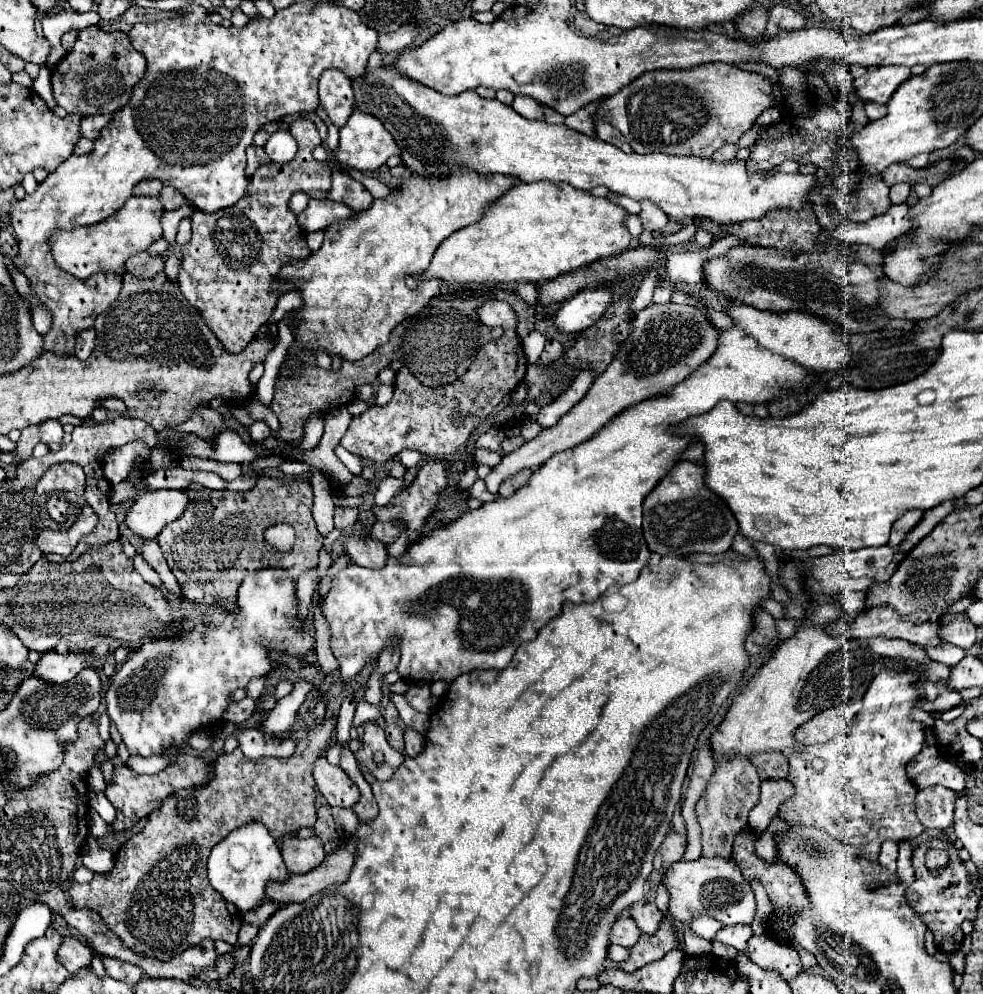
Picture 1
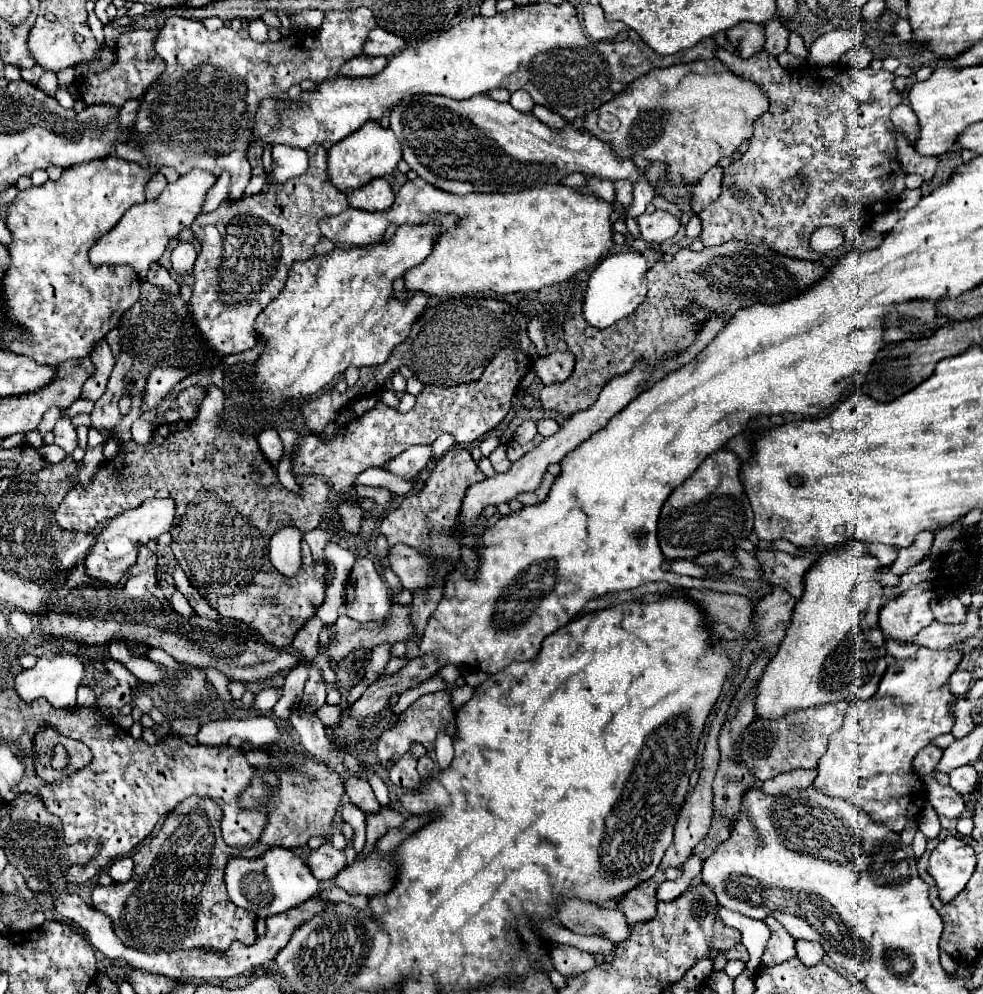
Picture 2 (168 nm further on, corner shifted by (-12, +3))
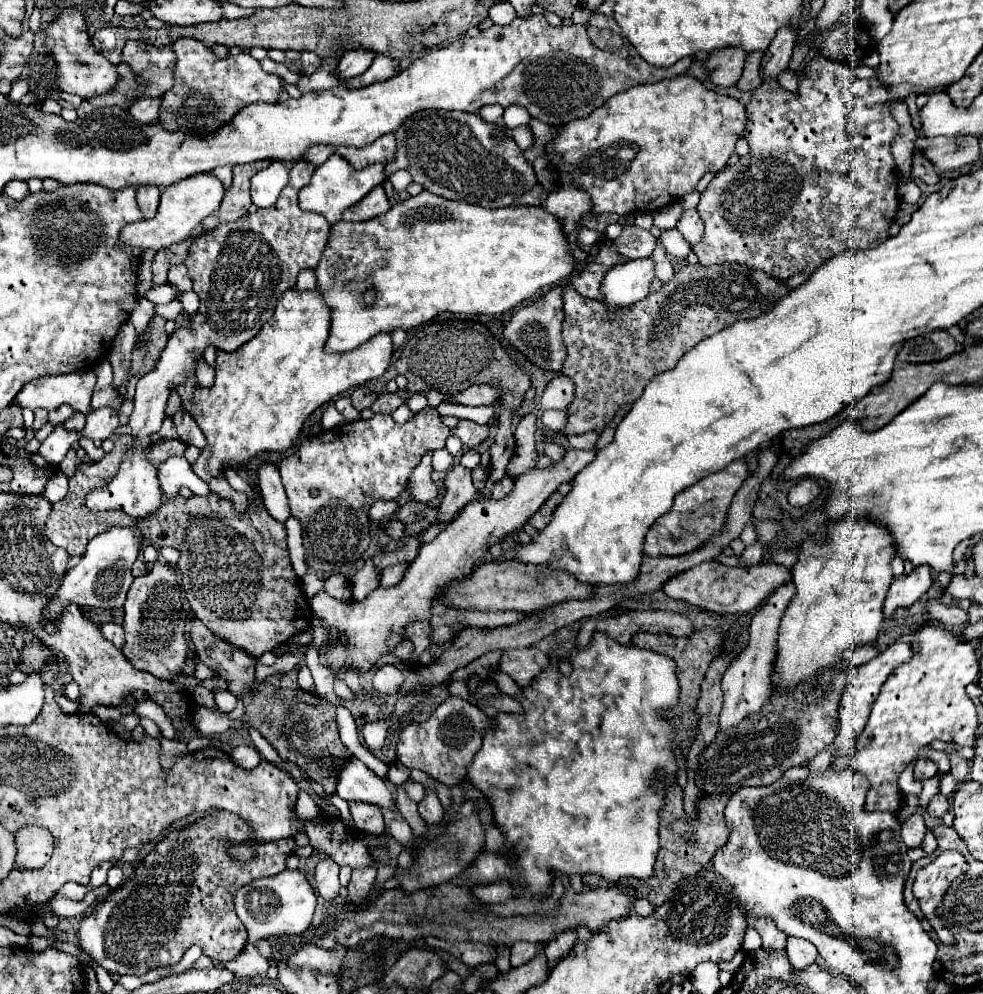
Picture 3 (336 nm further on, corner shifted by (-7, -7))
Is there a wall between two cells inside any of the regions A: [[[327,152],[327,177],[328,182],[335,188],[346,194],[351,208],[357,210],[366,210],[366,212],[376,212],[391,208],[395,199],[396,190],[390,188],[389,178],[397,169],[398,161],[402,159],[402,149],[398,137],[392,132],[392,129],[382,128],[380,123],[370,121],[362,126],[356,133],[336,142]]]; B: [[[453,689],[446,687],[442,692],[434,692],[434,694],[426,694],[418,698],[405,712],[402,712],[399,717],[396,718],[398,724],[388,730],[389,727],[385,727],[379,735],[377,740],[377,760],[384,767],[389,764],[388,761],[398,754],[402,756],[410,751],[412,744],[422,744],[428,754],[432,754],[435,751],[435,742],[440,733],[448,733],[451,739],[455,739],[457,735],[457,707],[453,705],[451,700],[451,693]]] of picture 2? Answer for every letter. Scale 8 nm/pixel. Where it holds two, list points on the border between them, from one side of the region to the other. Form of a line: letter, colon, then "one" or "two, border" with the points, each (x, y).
A: two, border (388, 178), (386, 176), (374, 177), (359, 188), (349, 189), (345, 193)
B: one

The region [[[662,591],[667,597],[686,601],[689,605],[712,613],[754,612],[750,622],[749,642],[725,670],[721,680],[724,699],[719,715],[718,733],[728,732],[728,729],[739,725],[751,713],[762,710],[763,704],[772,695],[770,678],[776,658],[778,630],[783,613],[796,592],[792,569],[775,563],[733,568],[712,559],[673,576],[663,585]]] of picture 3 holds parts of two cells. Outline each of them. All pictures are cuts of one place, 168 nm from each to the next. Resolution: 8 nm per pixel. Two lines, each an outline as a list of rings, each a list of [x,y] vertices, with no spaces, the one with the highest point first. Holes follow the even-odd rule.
[[[717,560],[703,562],[690,570],[673,576],[663,585],[667,597],[686,601],[719,614],[747,613],[758,609],[777,588],[792,582],[792,569],[775,563],[759,563],[755,566],[731,567]]]
[[[793,581],[777,588],[776,592],[770,594],[766,601],[755,610],[750,622],[749,642],[741,653],[738,653],[734,662],[723,673],[721,686],[723,689],[723,704],[719,715],[718,733],[728,732],[728,729],[739,725],[751,713],[758,713],[763,709],[763,704],[772,695],[771,675],[776,658],[778,630],[780,628],[781,618],[787,605],[796,589]]]

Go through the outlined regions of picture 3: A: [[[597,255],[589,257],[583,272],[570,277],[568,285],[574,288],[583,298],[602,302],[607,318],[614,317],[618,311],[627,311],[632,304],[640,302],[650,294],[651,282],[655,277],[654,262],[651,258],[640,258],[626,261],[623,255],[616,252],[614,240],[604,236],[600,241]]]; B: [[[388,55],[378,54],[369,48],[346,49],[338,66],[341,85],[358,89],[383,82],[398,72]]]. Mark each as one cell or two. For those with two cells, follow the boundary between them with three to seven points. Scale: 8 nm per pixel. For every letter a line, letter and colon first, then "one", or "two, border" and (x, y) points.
A: two, border (625, 260), (623, 263), (611, 266), (602, 276), (599, 284), (600, 300)
B: two, border (378, 55), (360, 73), (341, 82)

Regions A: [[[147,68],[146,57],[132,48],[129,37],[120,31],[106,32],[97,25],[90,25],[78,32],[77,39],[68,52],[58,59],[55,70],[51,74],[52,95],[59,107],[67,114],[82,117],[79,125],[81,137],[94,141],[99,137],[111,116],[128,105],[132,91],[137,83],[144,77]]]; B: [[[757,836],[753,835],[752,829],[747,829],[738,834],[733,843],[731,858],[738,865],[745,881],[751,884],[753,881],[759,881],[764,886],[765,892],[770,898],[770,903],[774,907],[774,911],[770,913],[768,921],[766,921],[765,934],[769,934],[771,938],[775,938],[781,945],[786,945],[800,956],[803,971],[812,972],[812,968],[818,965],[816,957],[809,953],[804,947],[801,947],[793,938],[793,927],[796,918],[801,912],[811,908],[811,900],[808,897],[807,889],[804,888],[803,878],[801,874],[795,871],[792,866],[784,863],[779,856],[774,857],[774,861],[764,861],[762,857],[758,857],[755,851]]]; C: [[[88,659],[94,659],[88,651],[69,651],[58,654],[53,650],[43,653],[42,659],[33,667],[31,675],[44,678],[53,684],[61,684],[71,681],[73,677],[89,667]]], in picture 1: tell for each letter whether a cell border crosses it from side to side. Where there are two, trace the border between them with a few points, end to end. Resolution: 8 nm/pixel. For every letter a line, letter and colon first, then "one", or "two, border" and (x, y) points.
A: two, border (111, 115), (91, 114), (83, 118)
B: one
C: one

